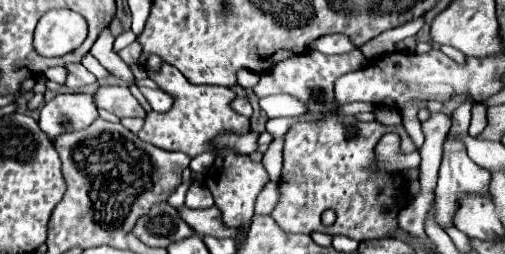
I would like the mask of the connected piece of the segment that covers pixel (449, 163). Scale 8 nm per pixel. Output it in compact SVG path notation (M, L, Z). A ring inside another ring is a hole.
M451 132L443 140L443 160L439 168L439 182L437 182L437 214L435 220L441 228L453 226L453 204L457 204L457 192L485 192L489 194L489 172L477 166L465 152L461 138L453 136Z

